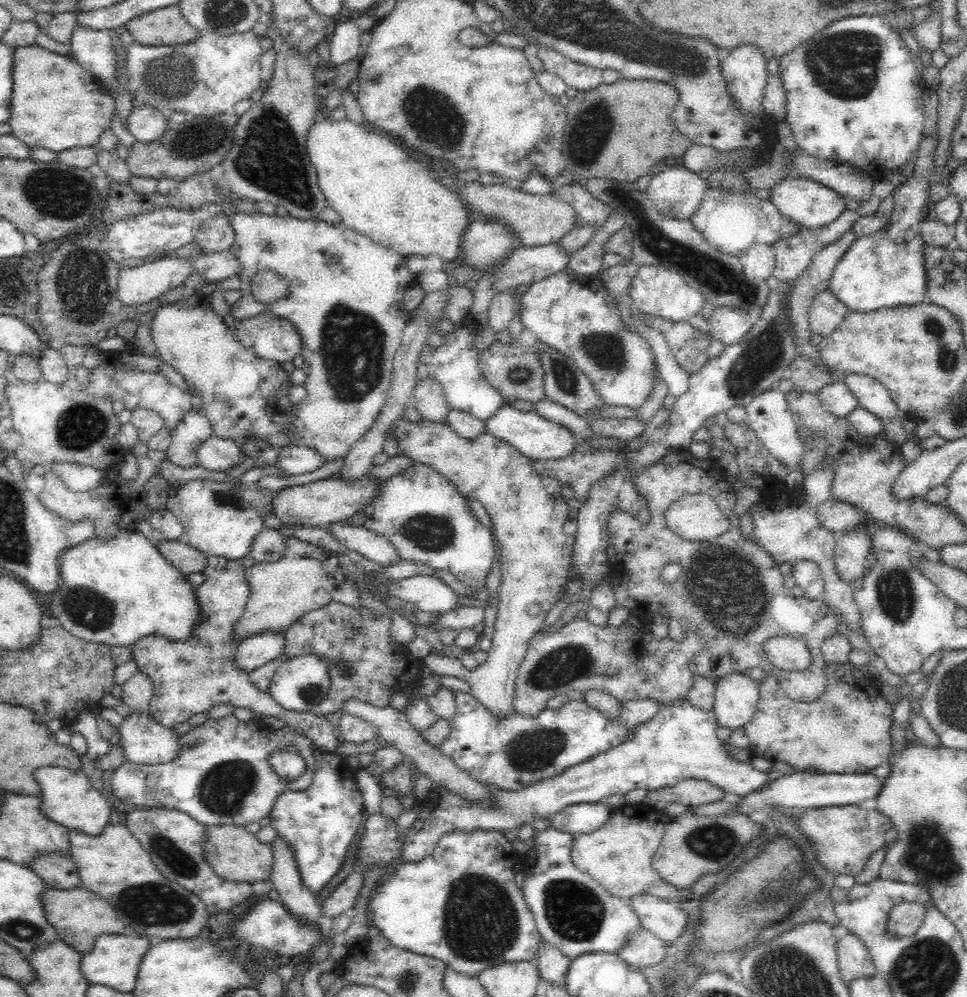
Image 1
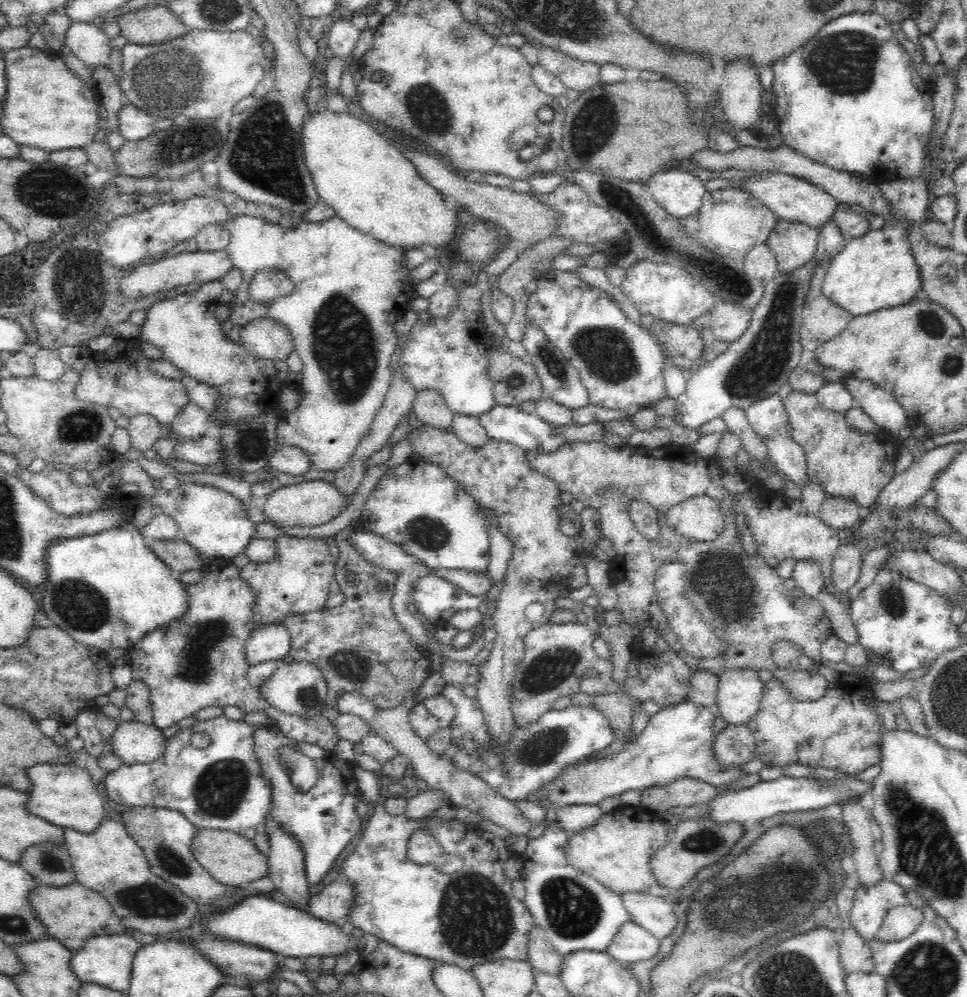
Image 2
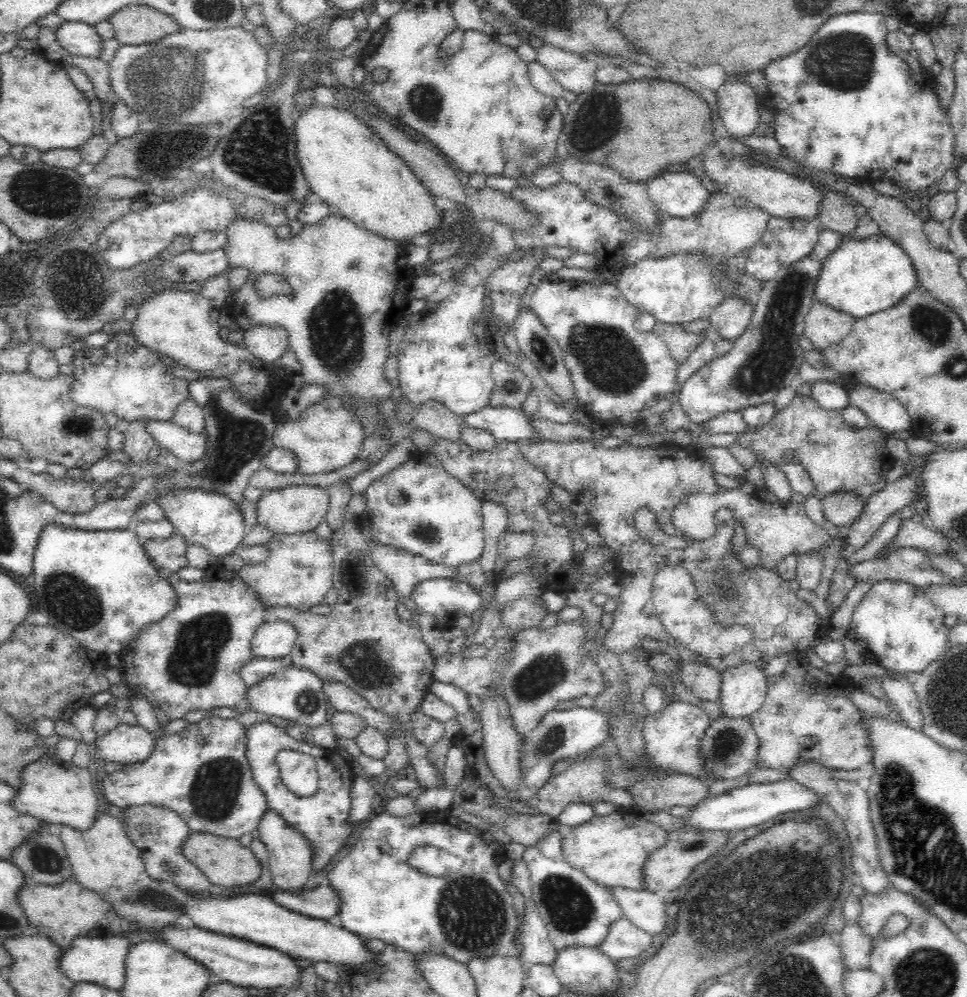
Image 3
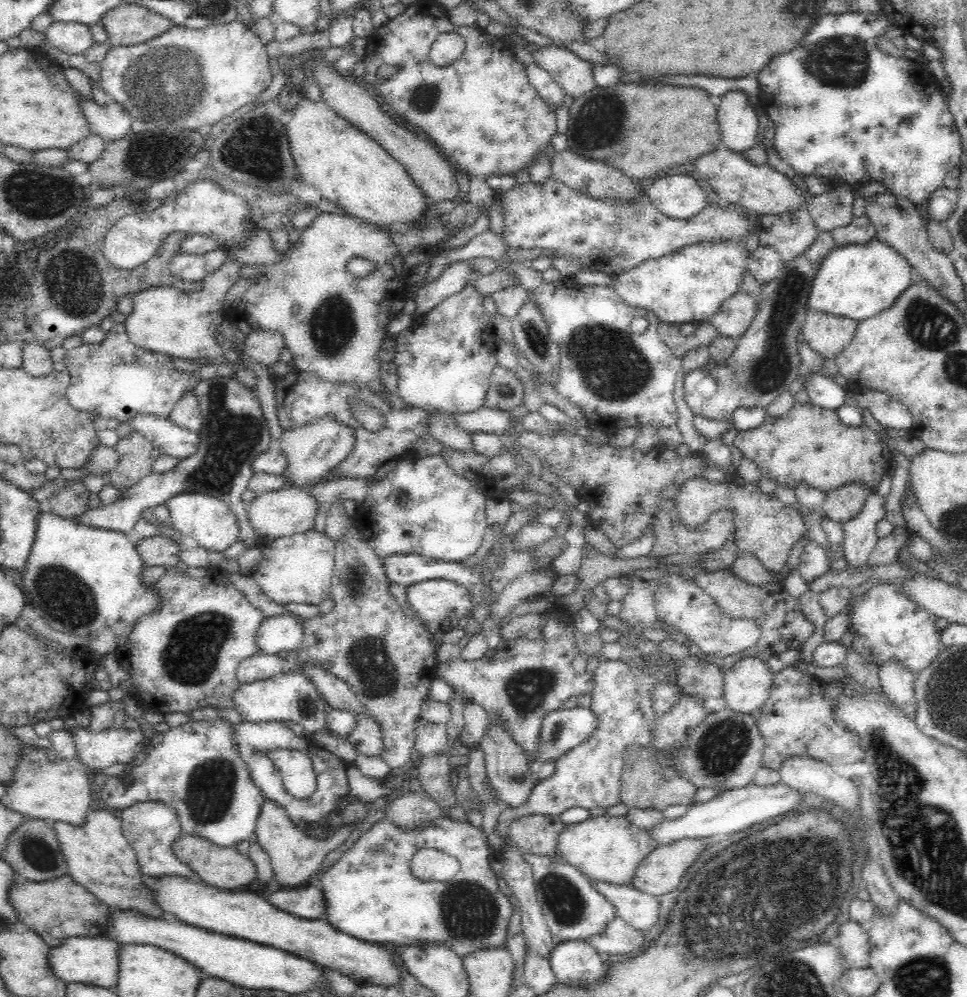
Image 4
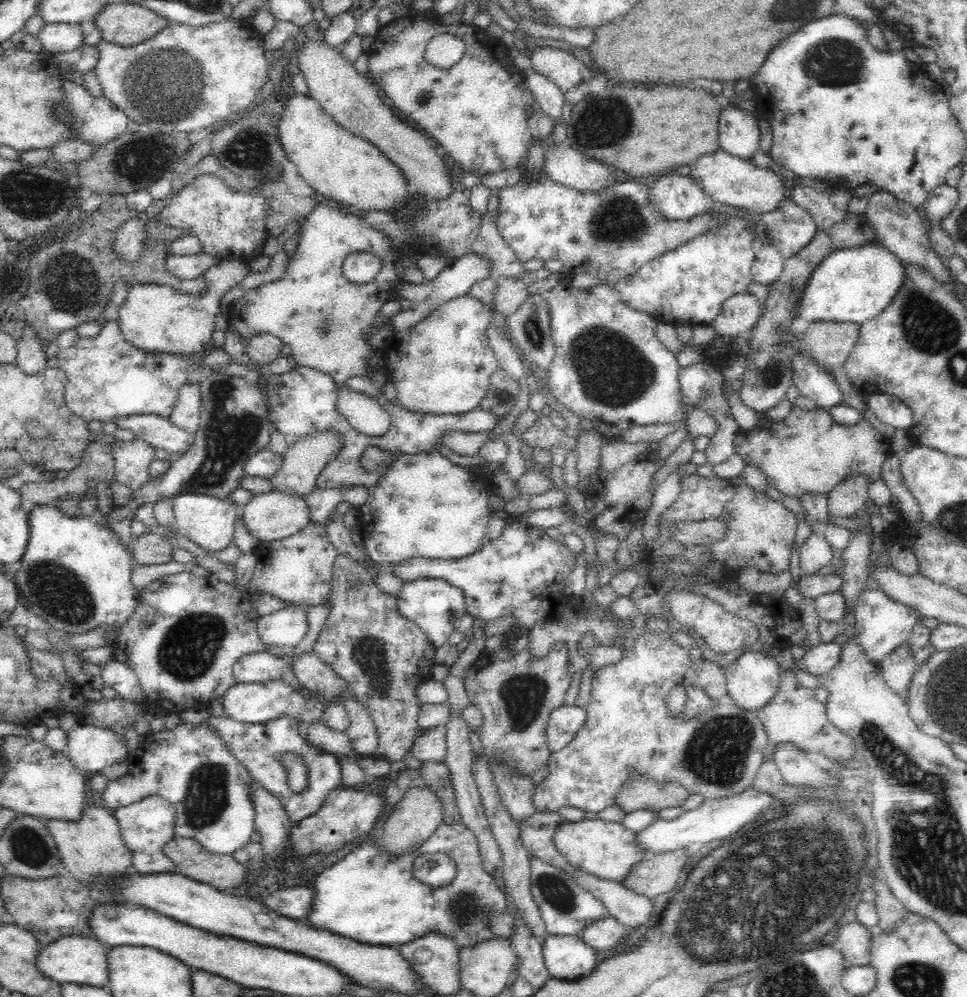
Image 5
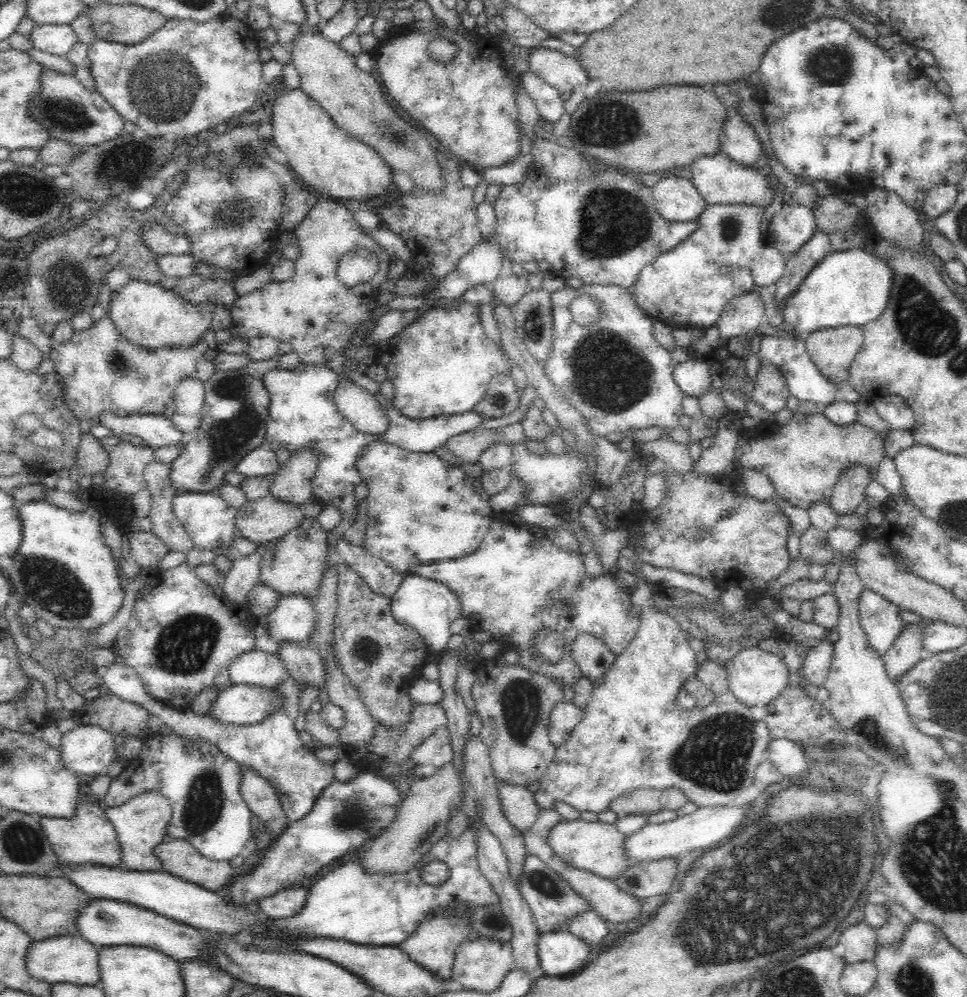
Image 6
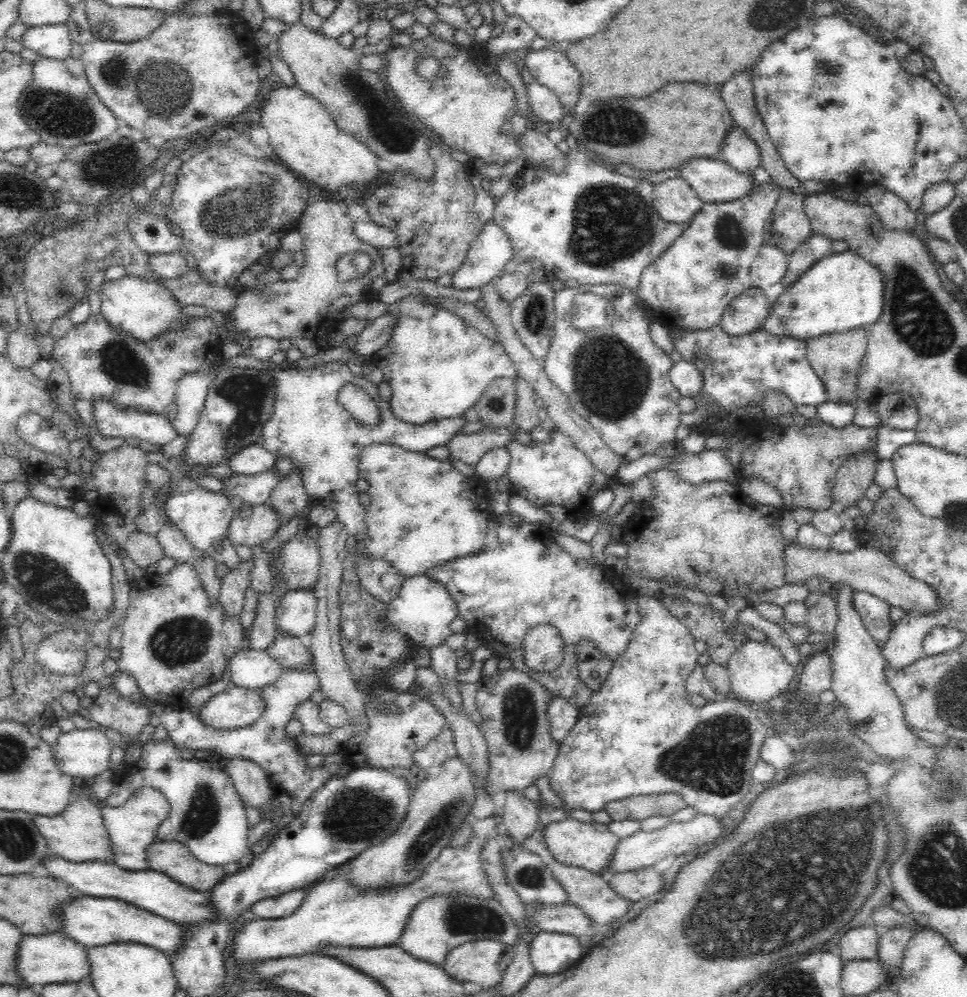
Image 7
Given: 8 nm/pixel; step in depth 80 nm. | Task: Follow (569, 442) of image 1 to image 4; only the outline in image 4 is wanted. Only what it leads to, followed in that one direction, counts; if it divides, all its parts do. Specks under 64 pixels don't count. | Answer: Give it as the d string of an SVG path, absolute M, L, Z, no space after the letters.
M484 405L474 412L456 413L454 421L466 432L485 432L498 436L506 432L508 426L512 424L509 411L486 408Z

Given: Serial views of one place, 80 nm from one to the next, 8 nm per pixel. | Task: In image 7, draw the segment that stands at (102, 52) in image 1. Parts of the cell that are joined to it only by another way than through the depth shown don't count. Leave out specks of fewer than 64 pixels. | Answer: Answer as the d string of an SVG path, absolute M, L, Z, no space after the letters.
M51 24L26 28L20 44L39 56L64 60L71 55L71 40L66 25Z

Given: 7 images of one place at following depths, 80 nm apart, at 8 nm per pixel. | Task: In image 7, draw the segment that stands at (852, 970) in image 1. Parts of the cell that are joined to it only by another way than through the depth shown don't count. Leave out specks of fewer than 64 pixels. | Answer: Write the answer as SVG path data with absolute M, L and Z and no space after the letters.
M875 924L848 929L842 936L839 948L849 960L872 960L879 951L881 929Z

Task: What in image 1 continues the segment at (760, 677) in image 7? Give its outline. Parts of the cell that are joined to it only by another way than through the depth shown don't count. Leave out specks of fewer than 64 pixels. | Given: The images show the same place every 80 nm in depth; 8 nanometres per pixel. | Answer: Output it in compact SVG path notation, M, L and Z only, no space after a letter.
M736 672L716 682L712 709L719 724L736 730L750 722L759 700L759 683L750 676Z

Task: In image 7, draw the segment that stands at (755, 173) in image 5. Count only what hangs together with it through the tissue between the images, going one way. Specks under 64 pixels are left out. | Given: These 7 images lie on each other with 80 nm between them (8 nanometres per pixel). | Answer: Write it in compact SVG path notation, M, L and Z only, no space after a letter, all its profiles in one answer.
M692 158L676 170L676 178L682 178L703 202L737 200L758 186L752 174L736 172L717 158Z

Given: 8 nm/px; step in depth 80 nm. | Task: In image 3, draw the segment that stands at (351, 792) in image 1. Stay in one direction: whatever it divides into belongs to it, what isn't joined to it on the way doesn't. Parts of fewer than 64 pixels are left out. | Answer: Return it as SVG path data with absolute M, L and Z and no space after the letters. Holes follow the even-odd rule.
M258 721L250 725L244 733L246 733L244 753L250 763L254 782L264 793L270 809L282 815L287 824L299 830L310 841L314 849L313 870L318 872L328 862L332 862L332 856L346 845L348 836L352 834L352 825L348 825L348 819L351 812L350 786L354 774L353 763L336 750L316 748L313 744L296 740L288 734L286 728L267 721ZM284 749L300 751L315 759L320 777L319 787L313 795L300 798L282 784L280 771L274 758L278 751Z

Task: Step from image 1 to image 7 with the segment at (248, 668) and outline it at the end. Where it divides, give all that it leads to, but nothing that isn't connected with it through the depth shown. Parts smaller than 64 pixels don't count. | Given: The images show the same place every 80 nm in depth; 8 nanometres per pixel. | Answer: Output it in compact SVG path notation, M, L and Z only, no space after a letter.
M314 588L289 590L276 610L275 622L284 632L304 638L314 628L316 606Z

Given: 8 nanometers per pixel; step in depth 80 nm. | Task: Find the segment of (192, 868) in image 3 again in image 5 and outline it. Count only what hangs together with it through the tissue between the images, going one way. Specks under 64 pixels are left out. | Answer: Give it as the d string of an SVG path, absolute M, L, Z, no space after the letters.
M152 794L128 806L114 810L126 850L130 851L130 869L138 873L174 873L174 863L164 855L162 846L174 836L175 809L165 798Z

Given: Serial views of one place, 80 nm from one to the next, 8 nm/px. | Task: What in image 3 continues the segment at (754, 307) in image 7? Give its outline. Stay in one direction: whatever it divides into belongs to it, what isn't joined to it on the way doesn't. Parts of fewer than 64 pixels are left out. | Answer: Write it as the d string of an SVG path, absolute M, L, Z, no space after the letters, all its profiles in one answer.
M741 296L726 297L709 316L710 330L714 337L734 340L748 328L754 301Z

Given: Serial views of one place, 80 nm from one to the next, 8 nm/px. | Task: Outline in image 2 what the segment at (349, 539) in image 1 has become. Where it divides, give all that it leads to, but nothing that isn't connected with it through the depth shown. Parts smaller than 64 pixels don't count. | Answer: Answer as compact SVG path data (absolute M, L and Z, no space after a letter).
M355 531L350 538L350 543L356 547L356 550L362 554L365 560L368 560L372 565L382 569L384 572L393 572L397 575L397 582L395 585L395 592L392 598L392 609L395 613L395 617L399 620L402 628L411 636L411 639L426 652L428 649L428 638L426 637L426 631L424 629L421 616L415 611L409 610L409 605L412 604L412 590L413 584L418 582L420 578L424 576L432 576L432 569L428 569L424 563L420 562L420 559L416 559L412 555L408 555L400 546L380 538L376 534L367 534L366 531Z

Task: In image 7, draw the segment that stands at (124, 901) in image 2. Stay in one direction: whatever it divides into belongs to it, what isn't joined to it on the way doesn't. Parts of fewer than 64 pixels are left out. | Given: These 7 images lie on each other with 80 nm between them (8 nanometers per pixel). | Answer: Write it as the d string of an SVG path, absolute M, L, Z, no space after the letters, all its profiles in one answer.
M79 797L66 804L55 816L34 815L32 822L46 839L53 855L64 858L70 862L86 862L102 860L112 862L110 854L110 841L105 834L101 817L100 803L96 804L86 797Z

